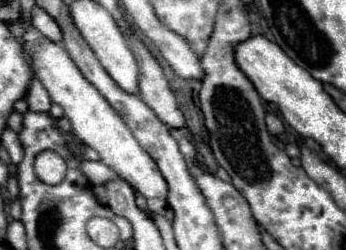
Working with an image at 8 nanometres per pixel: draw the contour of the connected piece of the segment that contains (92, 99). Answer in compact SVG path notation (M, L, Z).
M29 27L29 31L25 33L25 47L33 55L37 77L45 85L51 101L63 107L65 117L71 121L73 133L85 145L93 147L107 167L111 167L121 179L129 181L147 199L149 211L153 211L155 215L163 215L165 219L173 219L173 211L167 203L167 181L163 179L157 163L151 159L151 155L147 155L147 151L143 151L121 115L115 113L115 109L103 99L103 95L99 95L99 91L95 91L91 83L87 83L87 79L83 79L81 71L69 59L67 51L63 51L47 37L39 35L39 31L35 31L33 27Z

